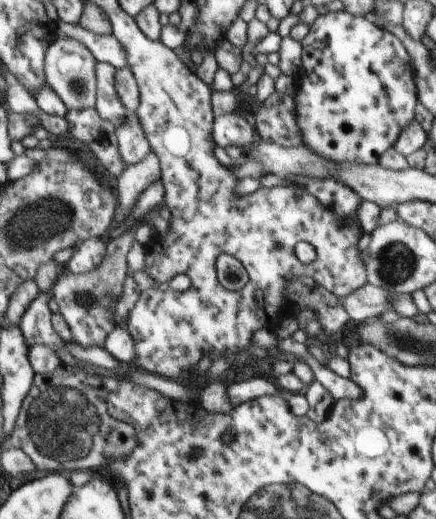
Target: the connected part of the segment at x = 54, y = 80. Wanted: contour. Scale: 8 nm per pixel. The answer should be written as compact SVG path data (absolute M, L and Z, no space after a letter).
M62 37L55 39L46 58L46 75L48 84L64 99L70 110L96 108L98 105L99 79L98 57L94 51L78 39Z

